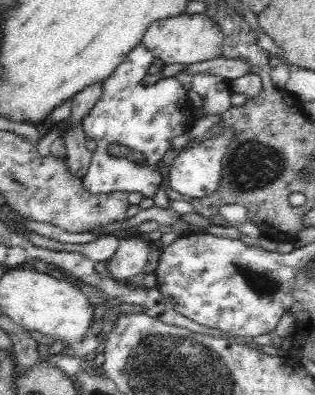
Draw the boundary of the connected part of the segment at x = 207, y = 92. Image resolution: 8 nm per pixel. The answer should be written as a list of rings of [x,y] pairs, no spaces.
[[[196,74],[191,80],[191,90],[197,93],[204,104],[204,116],[221,115],[227,112],[231,107],[231,95],[233,92],[230,89],[231,80],[220,78],[218,76]]]

